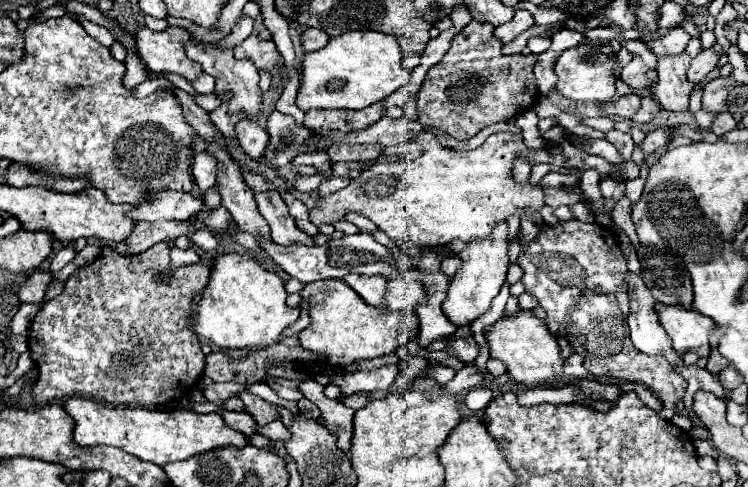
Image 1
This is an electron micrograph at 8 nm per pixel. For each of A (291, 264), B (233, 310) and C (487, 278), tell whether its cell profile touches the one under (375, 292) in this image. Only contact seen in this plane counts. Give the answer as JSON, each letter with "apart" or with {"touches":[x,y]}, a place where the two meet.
{"A":{"touches":[365,274]},"B":"apart","C":"apart"}

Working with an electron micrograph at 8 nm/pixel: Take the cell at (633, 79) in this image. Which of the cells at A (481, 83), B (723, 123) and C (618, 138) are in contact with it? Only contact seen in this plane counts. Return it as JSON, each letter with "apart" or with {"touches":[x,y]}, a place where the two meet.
{"A":"apart","B":"apart","C":"apart"}

